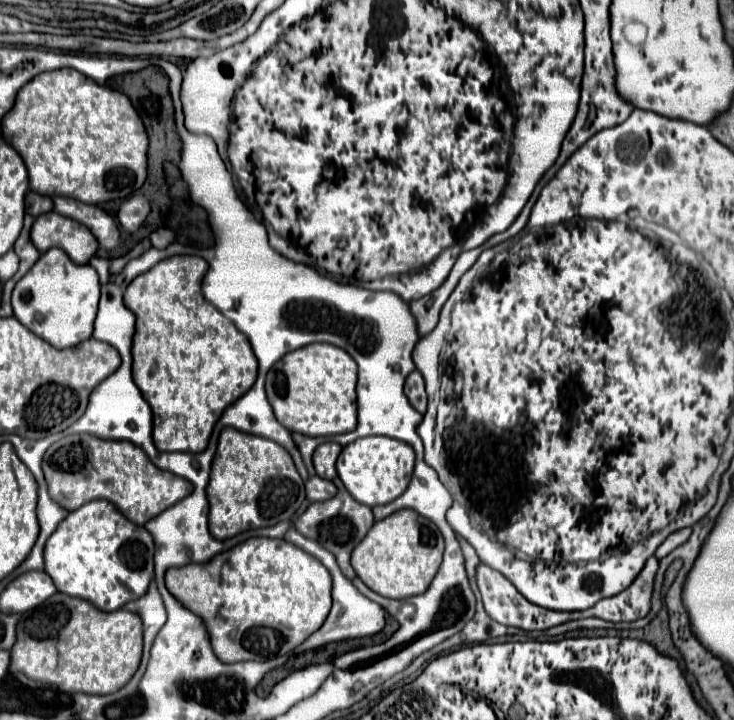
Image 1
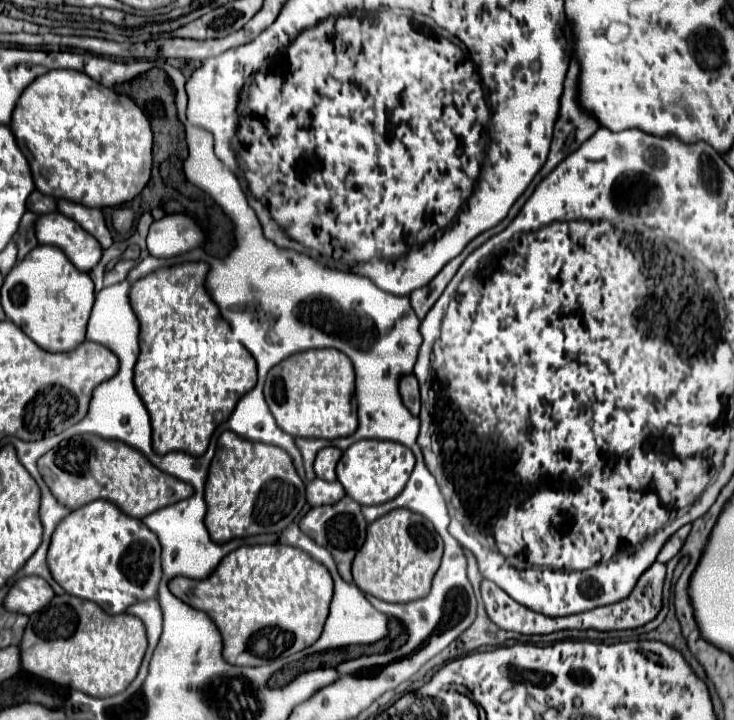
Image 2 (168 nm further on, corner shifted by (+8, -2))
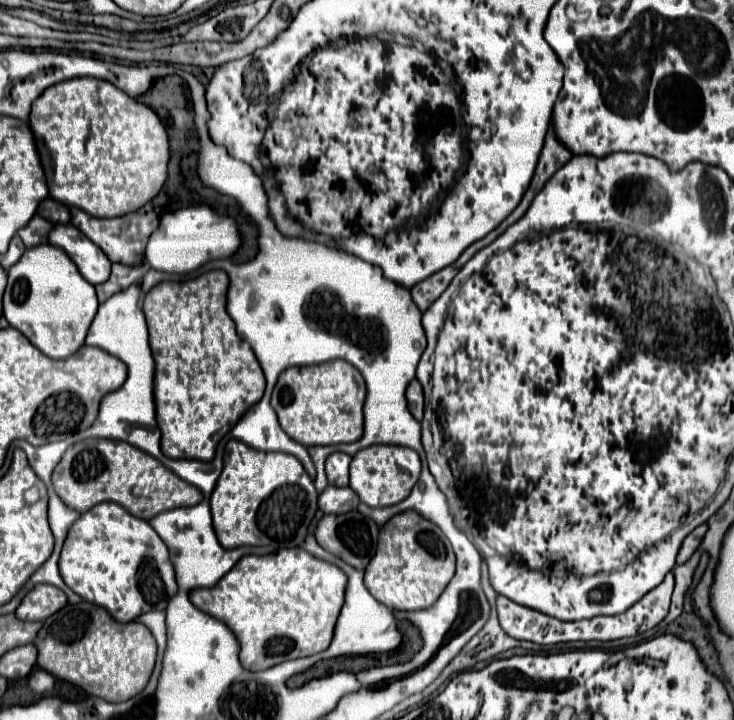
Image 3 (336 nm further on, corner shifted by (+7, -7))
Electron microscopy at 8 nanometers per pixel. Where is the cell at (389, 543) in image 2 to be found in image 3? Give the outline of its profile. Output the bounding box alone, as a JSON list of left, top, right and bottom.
[365,510,455,612]

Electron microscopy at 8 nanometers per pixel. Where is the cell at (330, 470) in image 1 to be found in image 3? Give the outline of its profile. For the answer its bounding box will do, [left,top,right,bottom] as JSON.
[325,452,351,486]

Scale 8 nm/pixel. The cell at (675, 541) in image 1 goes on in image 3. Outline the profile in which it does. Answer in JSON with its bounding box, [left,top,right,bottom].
[677,524,707,564]

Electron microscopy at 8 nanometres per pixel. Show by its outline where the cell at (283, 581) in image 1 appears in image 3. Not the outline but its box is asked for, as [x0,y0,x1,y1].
[191,548,347,670]

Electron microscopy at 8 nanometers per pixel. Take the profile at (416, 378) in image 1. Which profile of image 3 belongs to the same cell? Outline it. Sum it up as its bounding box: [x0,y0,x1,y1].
[407,380,423,420]

